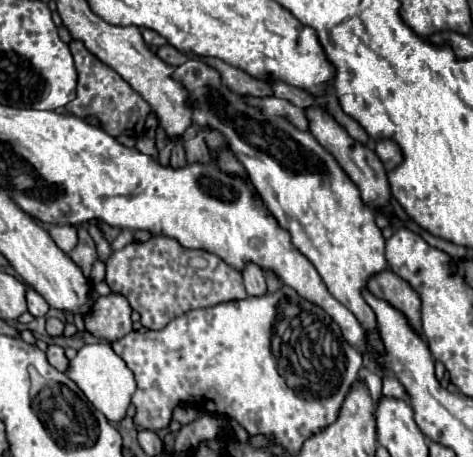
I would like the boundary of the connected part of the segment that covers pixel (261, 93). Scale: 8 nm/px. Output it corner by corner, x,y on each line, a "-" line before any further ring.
198,57
200,61
204,61
206,65
214,67
218,73
220,73
220,79
222,83
232,89
234,93
250,93
254,97
266,97
266,95
272,95
270,93
270,85
266,85
266,81
262,79
256,79
256,77
250,77
246,71
238,69
238,67
232,67
228,63
224,63
222,59
216,59
216,57

